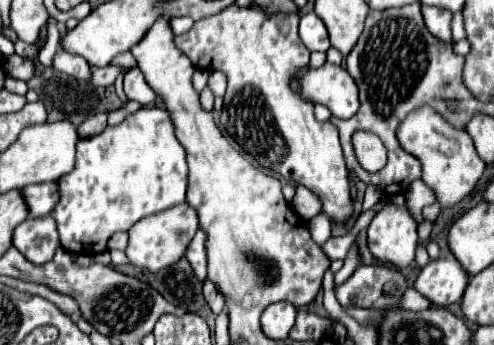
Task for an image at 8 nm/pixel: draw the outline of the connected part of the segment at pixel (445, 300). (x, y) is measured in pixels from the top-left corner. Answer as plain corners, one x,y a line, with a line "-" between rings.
448,252
420,270
414,288
428,298
432,306
450,306
462,298
468,280
470,276
466,276
458,260

